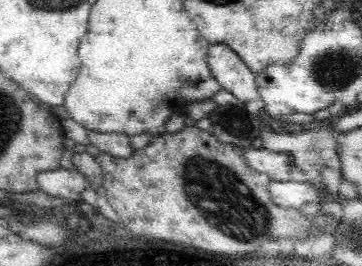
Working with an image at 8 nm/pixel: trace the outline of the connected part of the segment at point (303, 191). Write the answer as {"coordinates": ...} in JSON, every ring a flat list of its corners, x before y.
{"coordinates":[[270,181,269,195,272,202,281,208,294,208,298,211,307,204,320,200,320,192,311,184,306,182,291,181,287,182]]}

